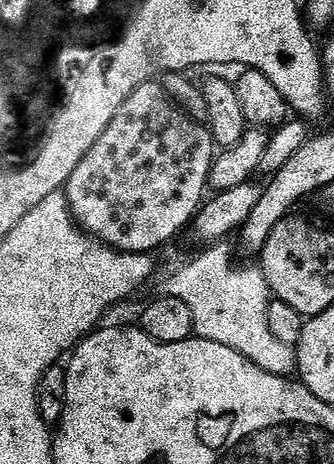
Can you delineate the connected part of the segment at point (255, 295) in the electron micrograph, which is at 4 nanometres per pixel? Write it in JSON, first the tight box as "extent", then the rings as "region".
{"extent":[173,242,297,377],"region":[[[220,242],[204,247],[204,252],[181,265],[175,272],[173,294],[193,310],[193,326],[198,339],[221,342],[221,346],[237,350],[237,354],[249,358],[269,374],[294,377],[297,372],[296,349],[285,346],[285,342],[277,342],[269,330],[267,311],[273,297],[262,267],[239,265],[227,246]]]}

